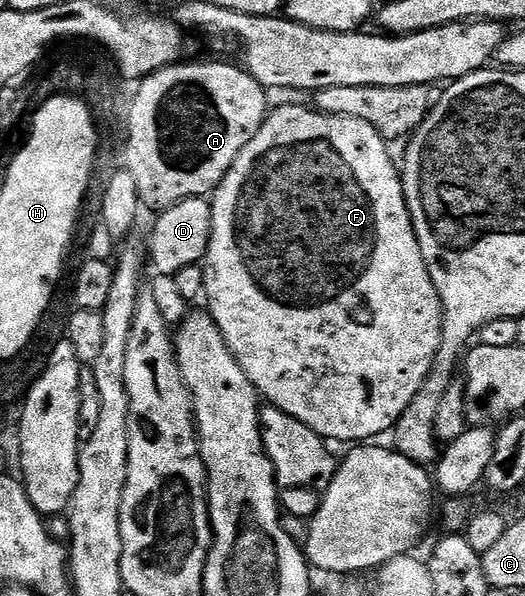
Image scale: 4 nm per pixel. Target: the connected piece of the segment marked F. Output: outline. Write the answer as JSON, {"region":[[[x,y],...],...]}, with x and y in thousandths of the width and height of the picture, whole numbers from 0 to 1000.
{"region":[[[535,180],[530,186],[526,181],[514,185],[512,191],[505,195],[505,206],[493,216],[493,223],[486,223],[486,230],[478,230],[478,237],[470,237],[463,257],[455,257],[455,263],[448,263],[448,277],[440,277],[440,284],[430,290],[425,304],[402,327],[402,346],[406,351],[402,357],[402,398],[398,399],[398,416],[390,419],[390,433],[387,436],[387,450],[390,448],[390,495],[398,500],[394,520],[406,530],[417,559],[425,559],[425,572],[432,579],[432,586],[440,586],[455,619],[463,619],[463,626],[470,626],[470,633],[478,639],[482,651],[490,654],[491,664],[510,681],[539,686],[539,693],[562,700],[562,706],[577,706],[577,713],[585,713],[585,720],[592,720],[602,730],[610,730],[621,740],[644,737],[650,743],[665,743],[663,747],[680,747],[690,740],[710,740],[716,738],[710,737],[716,730],[726,730],[731,723],[733,728],[747,725],[749,716],[768,693],[768,686],[775,686],[775,680],[783,680],[783,666],[790,666],[790,659],[798,659],[798,646],[806,646],[813,626],[825,617],[832,587],[840,582],[840,500],[821,471],[821,458],[813,458],[813,445],[806,438],[806,424],[798,418],[798,404],[790,398],[790,384],[775,351],[775,337],[768,324],[768,310],[764,309],[764,290],[758,275],[749,275],[749,267],[741,262],[741,247],[743,242],[735,233],[707,210],[699,210],[699,203],[684,203],[676,196],[613,193],[602,183],[587,186],[581,180]]]}

